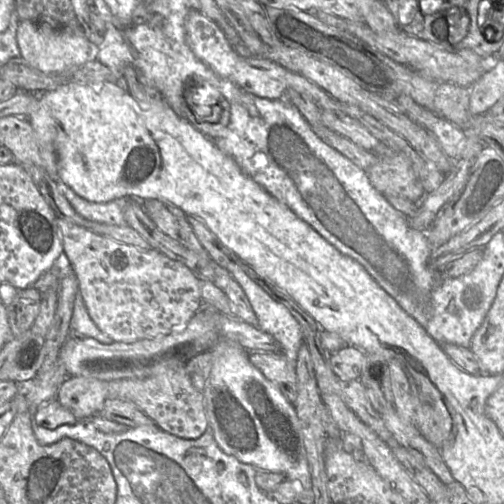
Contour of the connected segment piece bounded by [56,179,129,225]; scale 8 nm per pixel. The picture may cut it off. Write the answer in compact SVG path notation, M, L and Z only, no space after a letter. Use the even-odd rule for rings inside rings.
M56 179L56 184L74 210L85 219L110 225L126 224L125 206L129 198L119 198L110 202L90 202L76 194L61 179Z

